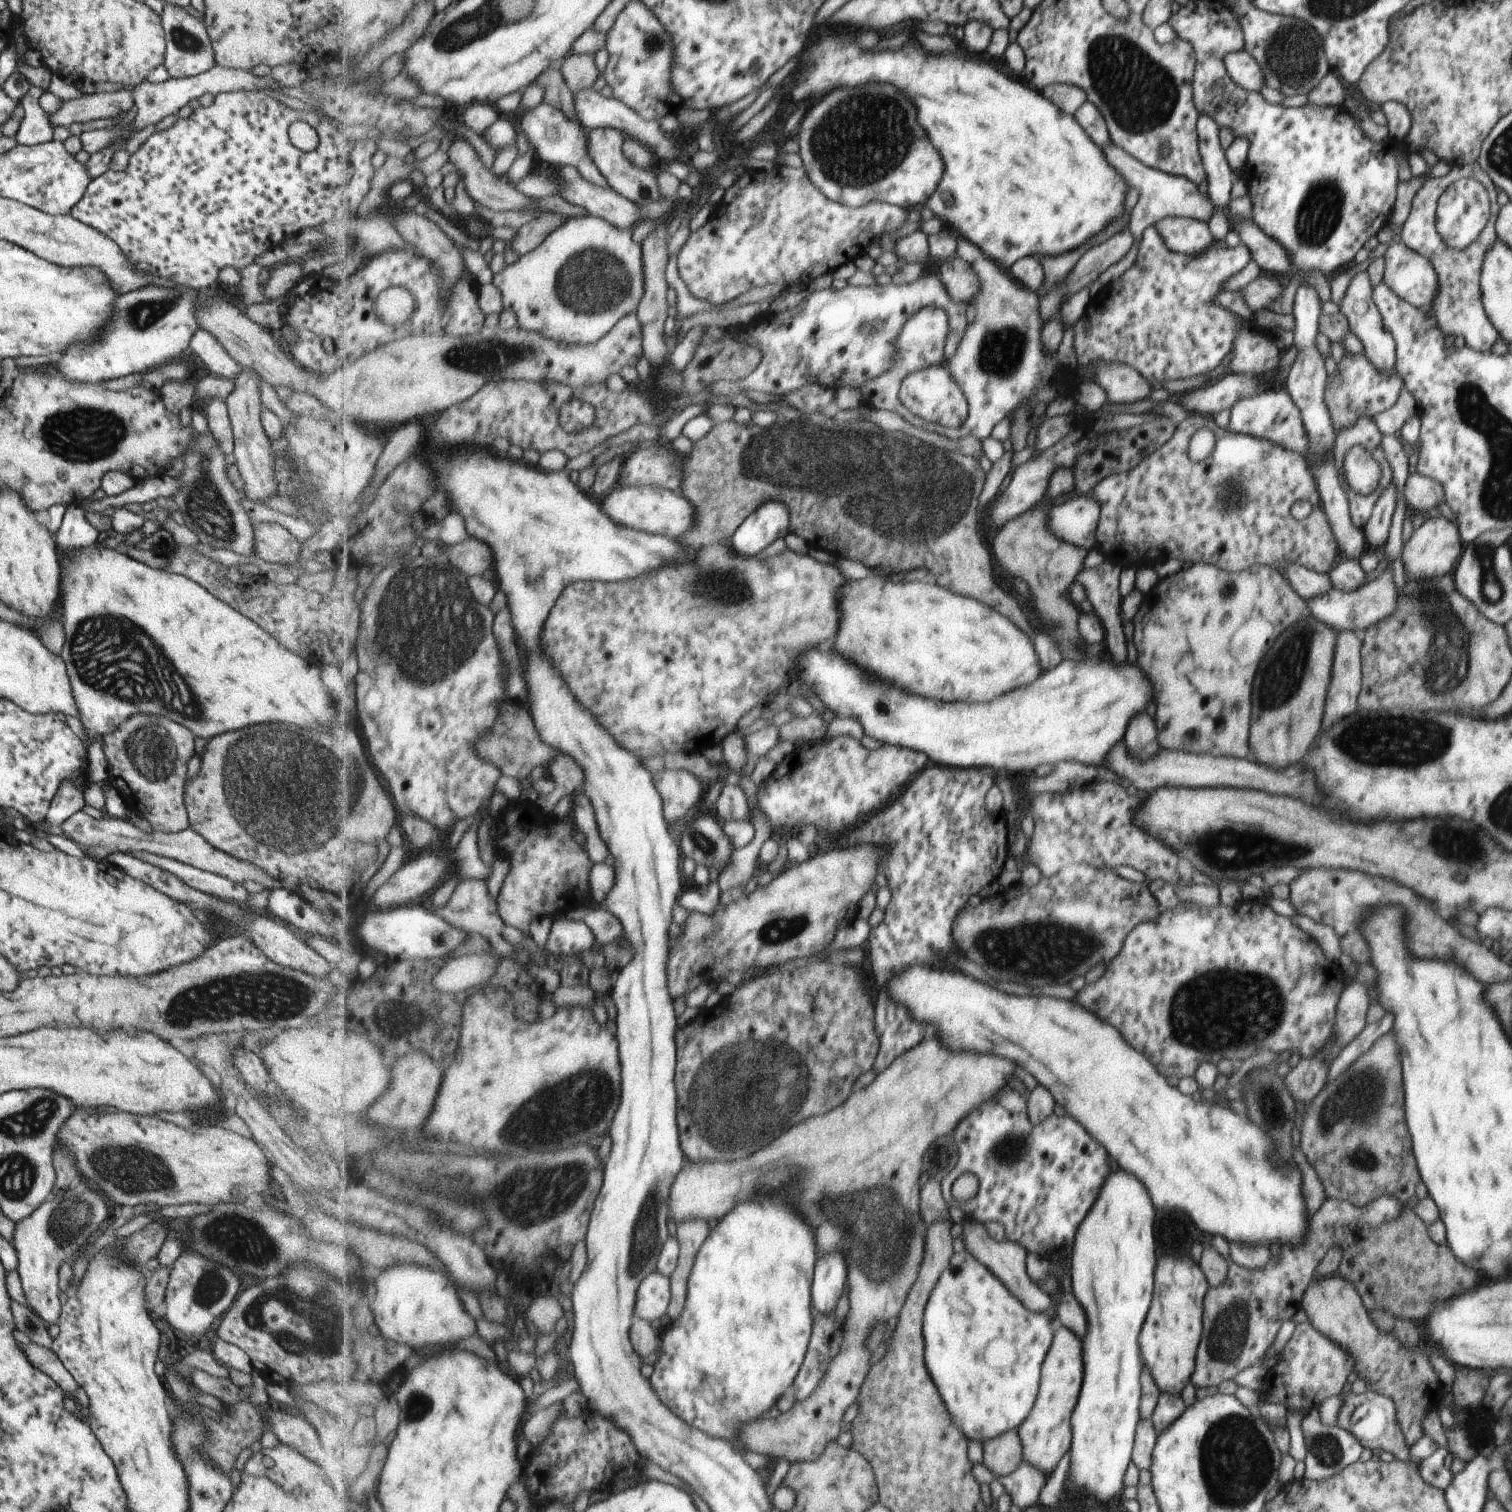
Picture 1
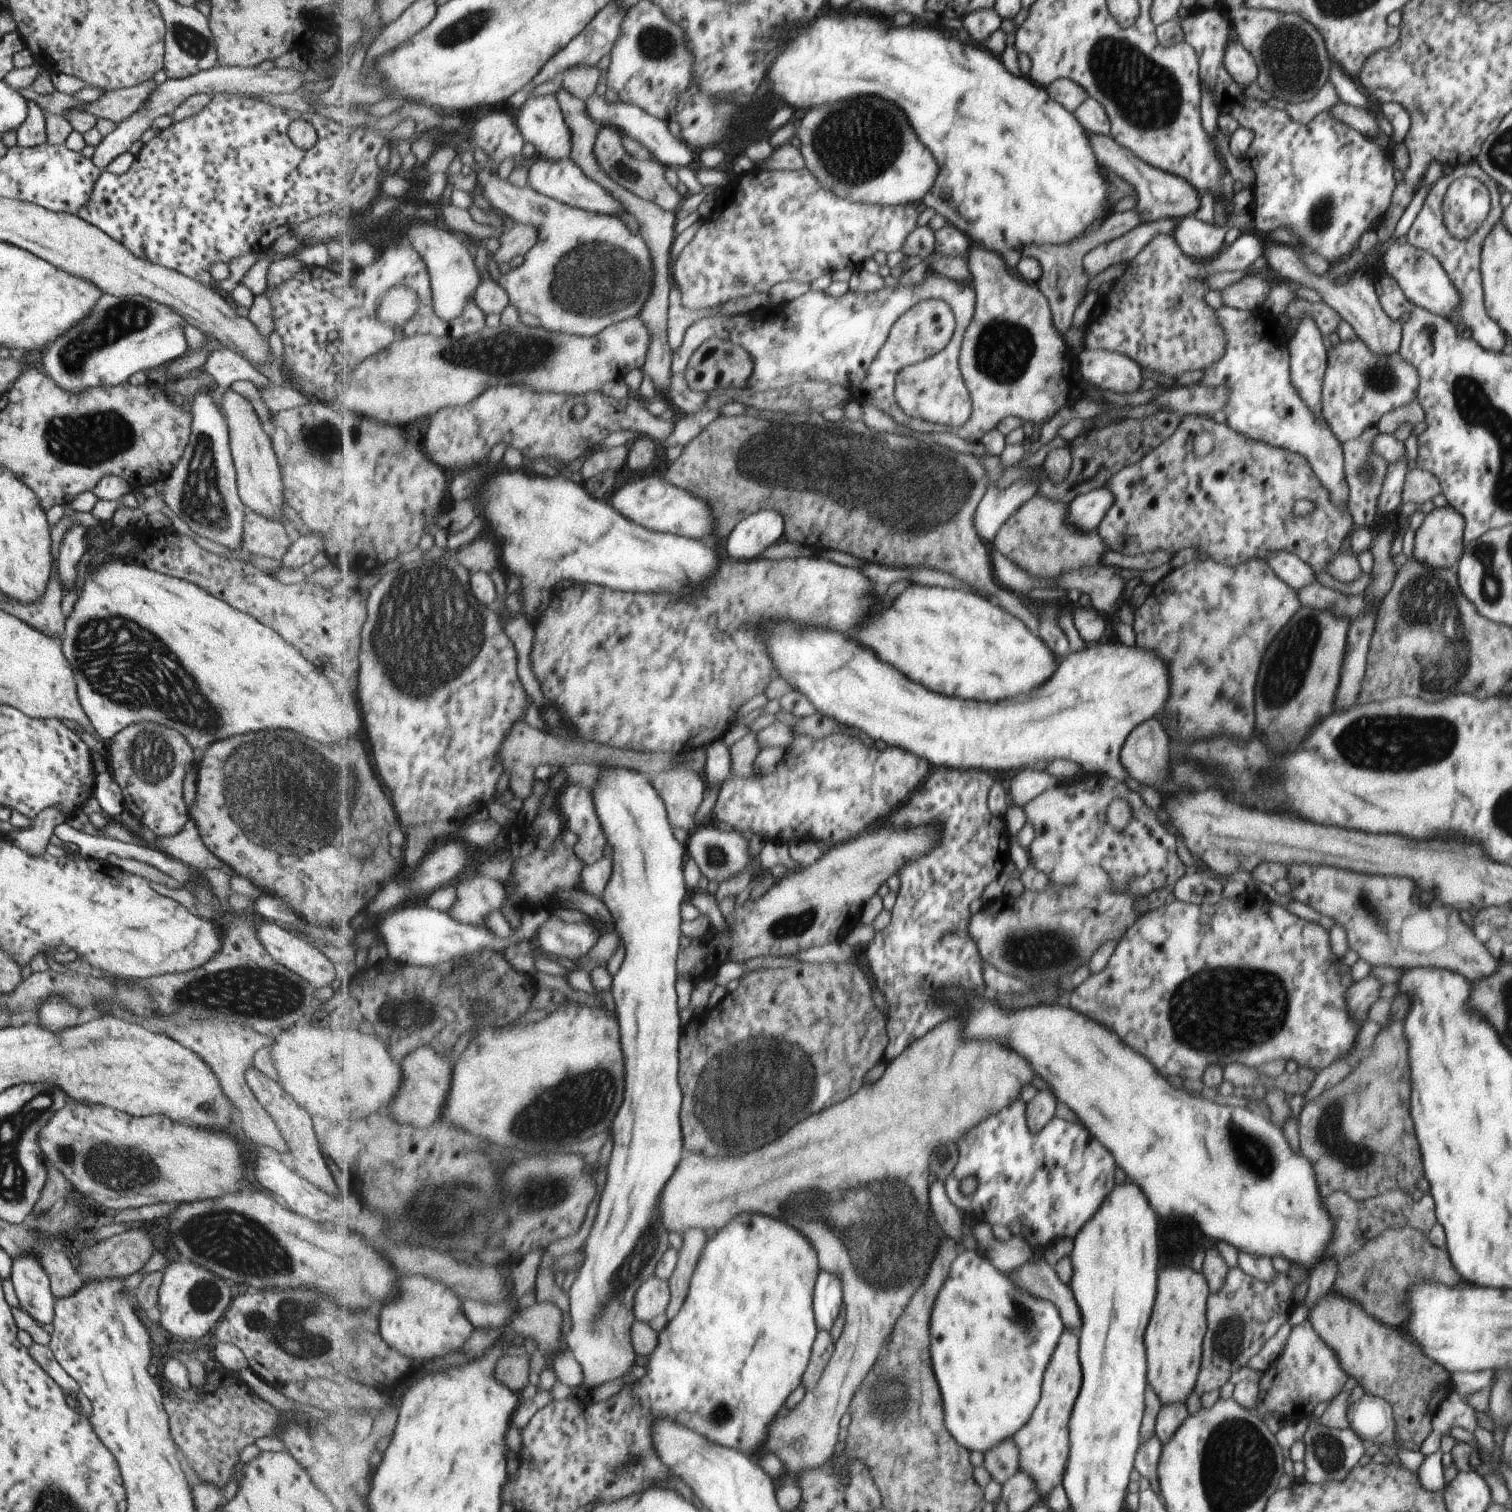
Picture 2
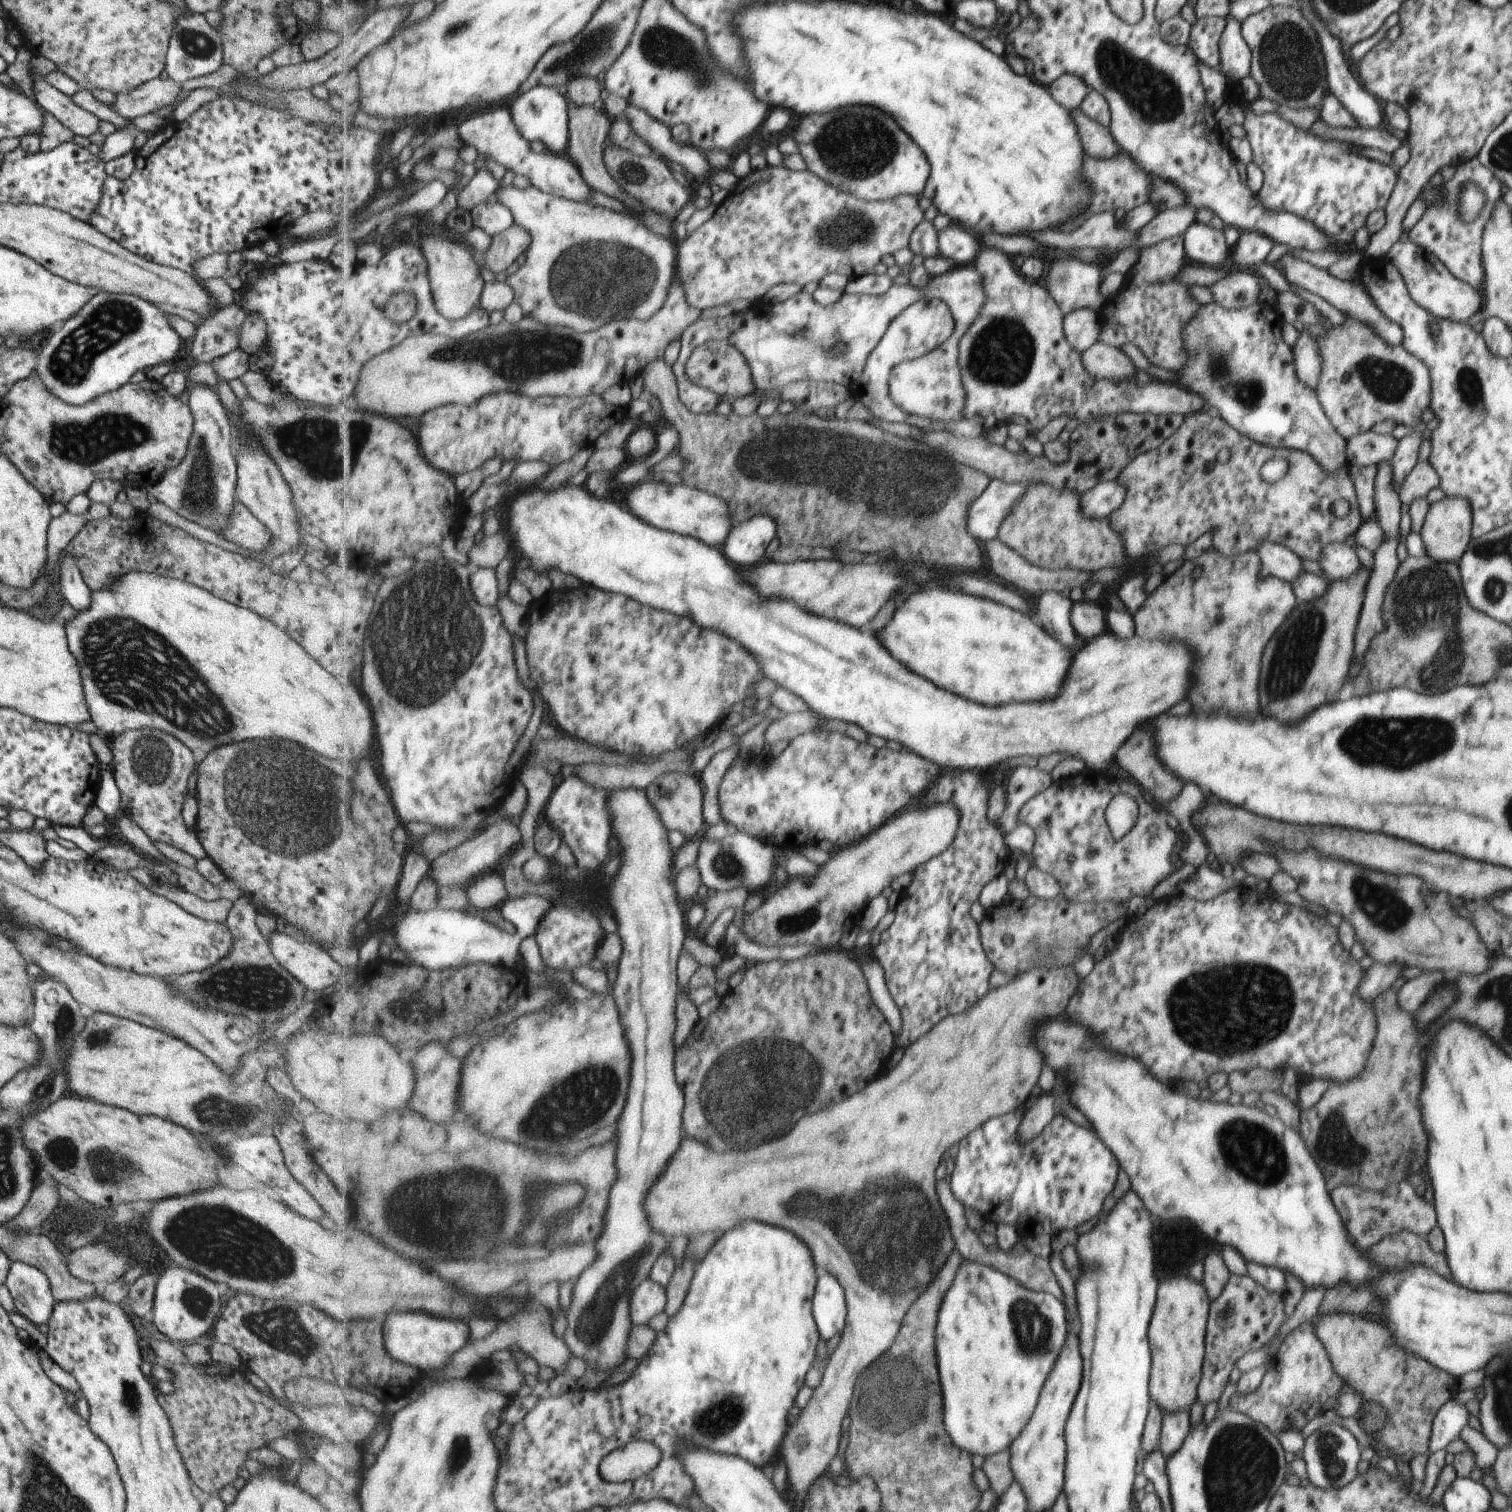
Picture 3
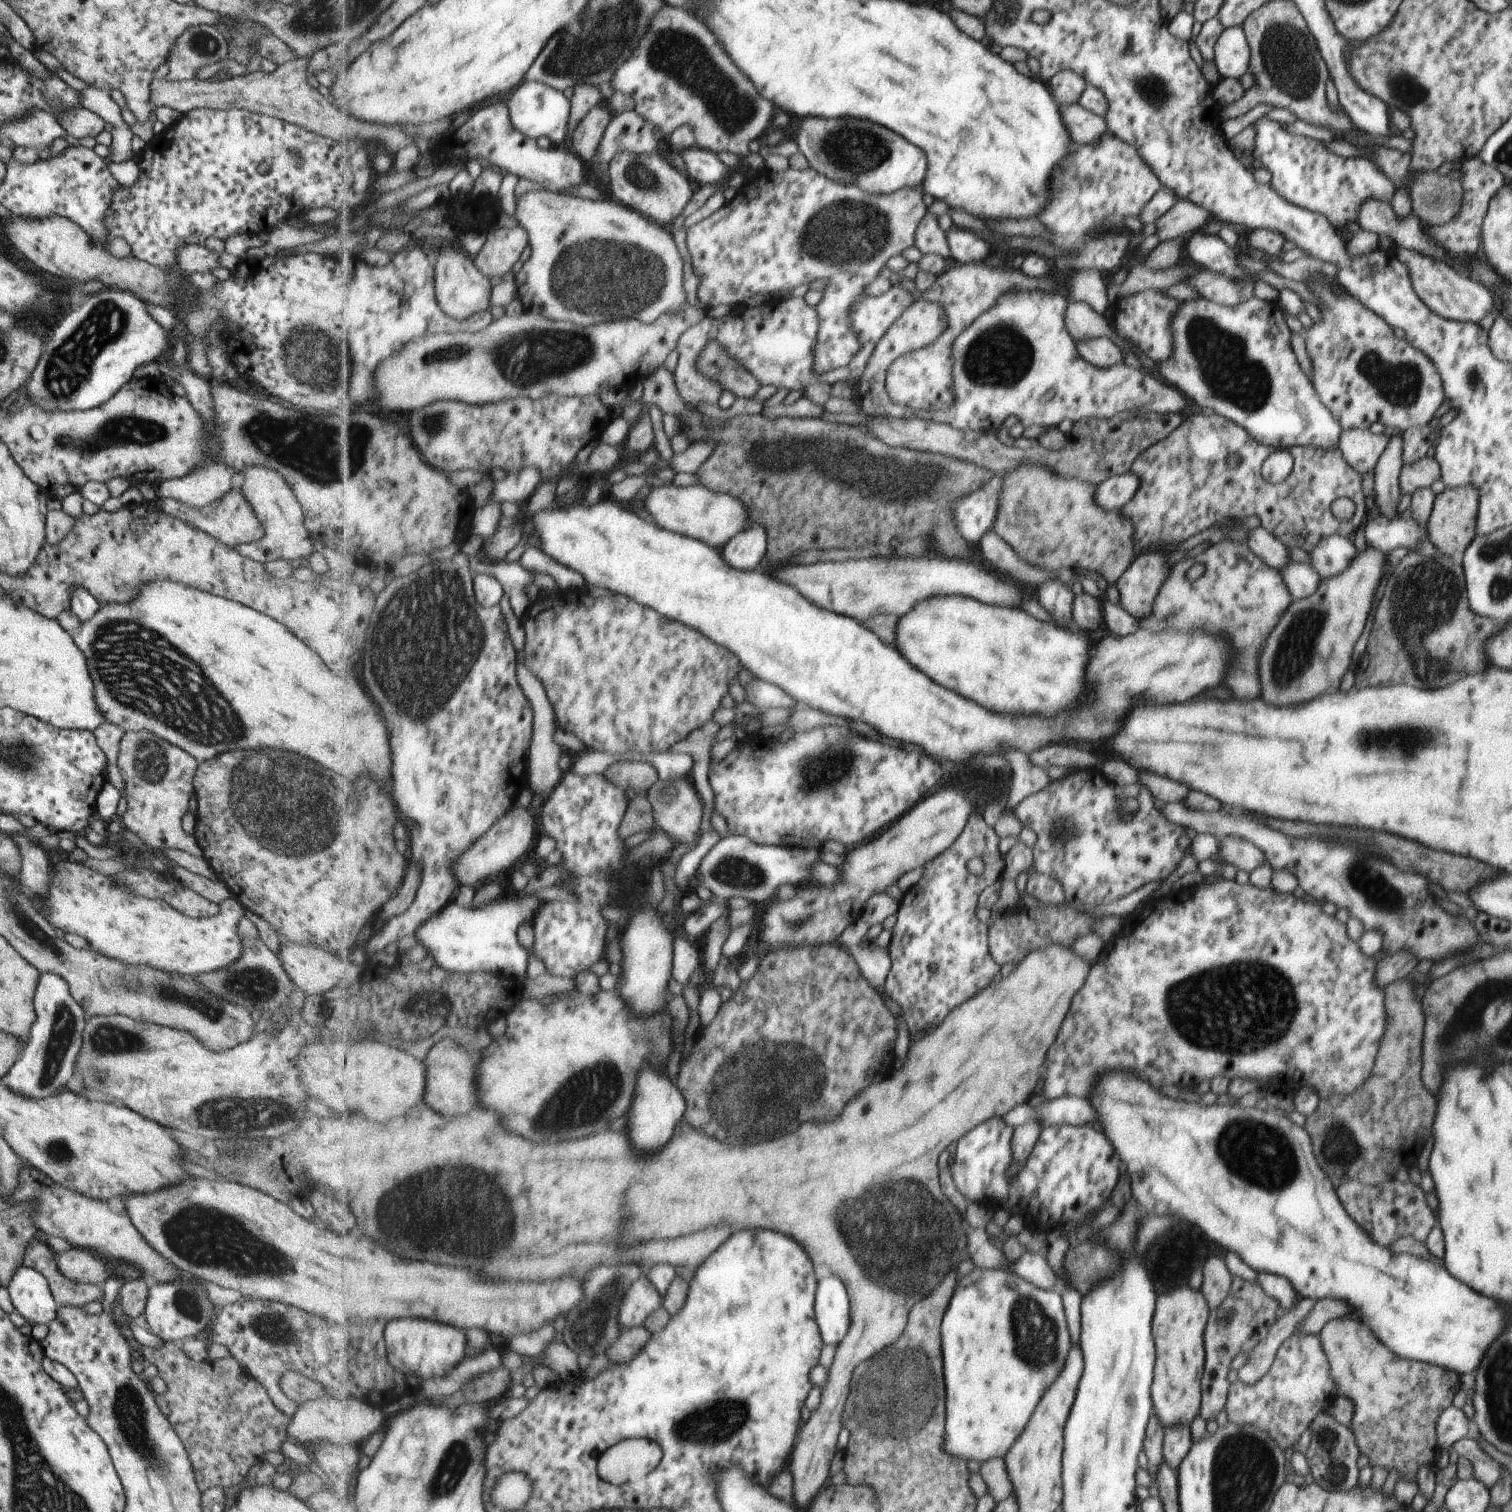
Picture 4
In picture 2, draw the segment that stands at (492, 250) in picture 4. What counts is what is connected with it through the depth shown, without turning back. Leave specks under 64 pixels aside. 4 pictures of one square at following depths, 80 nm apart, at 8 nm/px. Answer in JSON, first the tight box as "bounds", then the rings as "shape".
{"bounds":[493,224,540,264],"shape":[[[517,224],[513,228],[507,228],[502,236],[502,248],[493,255],[498,264],[512,262],[514,258],[528,255],[532,248],[540,241],[540,230],[532,224]]]}

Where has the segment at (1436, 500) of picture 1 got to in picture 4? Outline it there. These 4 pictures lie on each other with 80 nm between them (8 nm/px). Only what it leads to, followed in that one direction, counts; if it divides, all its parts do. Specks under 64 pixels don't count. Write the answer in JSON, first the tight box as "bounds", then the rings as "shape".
{"bounds":[1399,456,1440,493],"shape":[[[1424,456],[1420,460],[1416,460],[1414,464],[1403,464],[1402,472],[1399,477],[1399,487],[1402,493],[1410,493],[1419,491],[1420,488],[1432,486],[1432,482],[1436,482],[1440,478],[1440,468],[1438,461],[1432,457]]]}

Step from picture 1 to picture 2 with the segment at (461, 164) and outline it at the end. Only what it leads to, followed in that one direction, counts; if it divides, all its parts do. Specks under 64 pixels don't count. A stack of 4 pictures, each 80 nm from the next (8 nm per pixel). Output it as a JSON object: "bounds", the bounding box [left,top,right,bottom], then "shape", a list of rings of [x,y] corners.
{"bounds":[478,165,657,336],"shape":[[[489,165],[478,170],[478,181],[491,205],[506,212],[517,224],[532,224],[540,230],[540,241],[525,257],[519,269],[502,275],[499,284],[510,292],[512,304],[520,310],[522,321],[528,326],[570,332],[577,336],[599,336],[611,325],[642,316],[646,301],[650,300],[654,284],[654,262],[657,261],[642,231],[634,234],[620,216],[586,211],[537,192],[532,186],[520,188],[492,172]]]}

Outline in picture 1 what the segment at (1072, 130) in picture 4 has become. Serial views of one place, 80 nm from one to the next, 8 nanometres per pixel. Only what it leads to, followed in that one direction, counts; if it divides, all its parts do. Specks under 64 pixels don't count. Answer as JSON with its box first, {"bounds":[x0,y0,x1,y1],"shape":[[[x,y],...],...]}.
{"bounds":[1098,143,1214,288],"shape":[[[1113,143],[1104,146],[1103,154],[1104,157],[1107,158],[1108,164],[1111,164],[1112,168],[1115,168],[1116,172],[1119,172],[1120,176],[1124,177],[1124,180],[1127,181],[1127,185],[1136,188],[1139,192],[1138,202],[1136,202],[1131,212],[1131,219],[1127,226],[1127,229],[1129,229],[1134,236],[1134,243],[1122,260],[1119,260],[1116,264],[1112,264],[1108,270],[1105,270],[1098,276],[1098,281],[1106,288],[1109,283],[1119,278],[1134,264],[1142,235],[1146,228],[1158,224],[1158,220],[1168,218],[1168,216],[1173,216],[1174,218],[1192,218],[1209,223],[1210,218],[1212,218],[1212,212],[1214,212],[1214,206],[1212,206],[1212,202],[1210,202],[1210,197],[1208,195],[1206,196],[1206,194],[1202,194],[1198,186],[1196,186],[1194,182],[1190,182],[1186,177],[1170,175],[1164,171],[1150,168],[1150,166],[1138,162],[1136,158],[1132,158],[1130,154],[1126,153],[1126,150],[1118,148],[1118,146],[1115,146]]]}

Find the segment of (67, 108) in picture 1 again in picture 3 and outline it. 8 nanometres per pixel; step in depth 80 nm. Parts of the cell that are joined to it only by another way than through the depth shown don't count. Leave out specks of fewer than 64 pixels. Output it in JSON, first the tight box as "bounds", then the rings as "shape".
{"bounds":[110,77,182,118],"shape":[[[157,77],[152,81],[134,88],[134,92],[122,92],[110,108],[122,114],[122,118],[131,118],[151,114],[161,108],[182,102],[182,86],[168,78]]]}

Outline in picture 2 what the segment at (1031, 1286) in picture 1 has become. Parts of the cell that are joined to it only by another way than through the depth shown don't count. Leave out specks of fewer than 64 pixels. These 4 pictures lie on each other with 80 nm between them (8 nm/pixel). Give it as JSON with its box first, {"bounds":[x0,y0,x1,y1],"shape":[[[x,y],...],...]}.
{"bounds":[973,1222,1035,1275],"shape":[[[980,1222],[973,1228],[978,1241],[977,1250],[986,1252],[986,1256],[1004,1275],[1018,1270],[1024,1262],[1035,1255],[1034,1247],[1020,1236],[1013,1236],[1006,1242],[1001,1242],[994,1236],[994,1228],[988,1222]]]}

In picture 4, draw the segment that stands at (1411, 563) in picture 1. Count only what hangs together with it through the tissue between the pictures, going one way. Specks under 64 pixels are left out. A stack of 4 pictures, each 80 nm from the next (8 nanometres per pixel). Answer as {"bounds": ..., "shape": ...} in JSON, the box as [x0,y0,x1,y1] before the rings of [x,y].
{"bounds":[1427,484,1480,556],"shape":[[[1466,484],[1458,488],[1444,488],[1435,500],[1431,518],[1427,521],[1428,540],[1438,548],[1439,553],[1452,556],[1456,552],[1465,552],[1474,542],[1476,526],[1479,522],[1480,492],[1476,486]]]}

